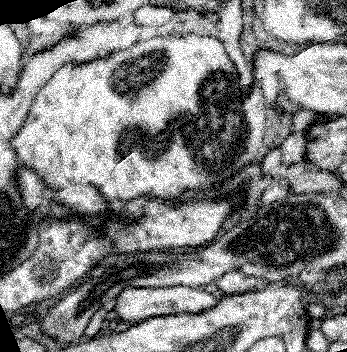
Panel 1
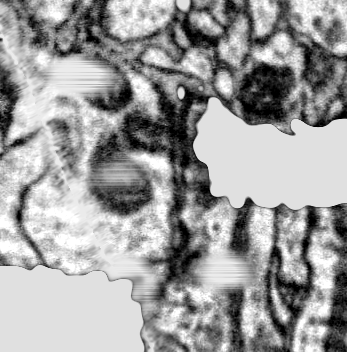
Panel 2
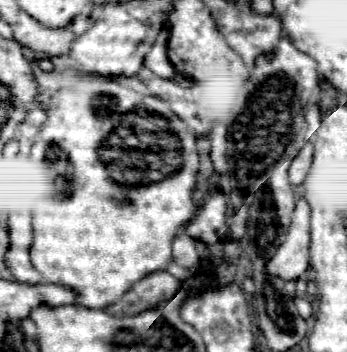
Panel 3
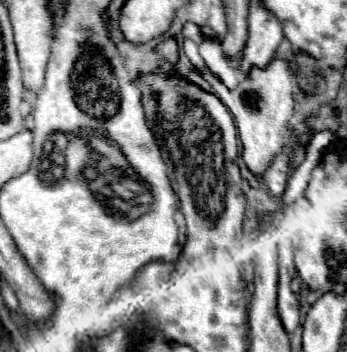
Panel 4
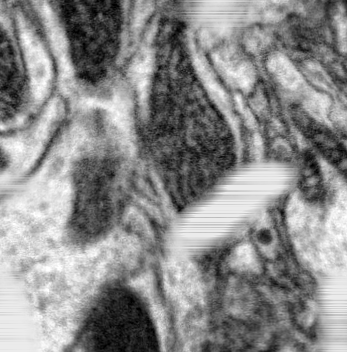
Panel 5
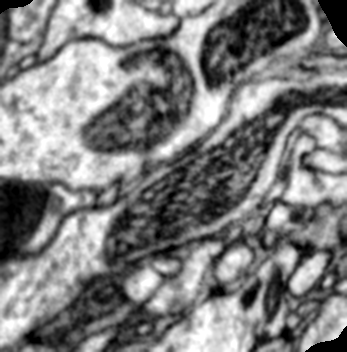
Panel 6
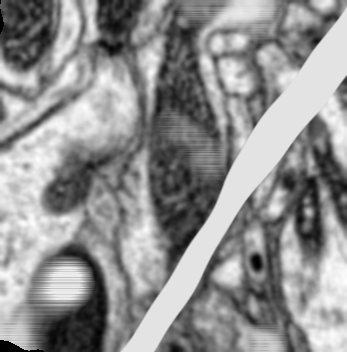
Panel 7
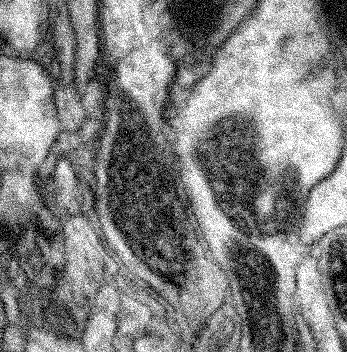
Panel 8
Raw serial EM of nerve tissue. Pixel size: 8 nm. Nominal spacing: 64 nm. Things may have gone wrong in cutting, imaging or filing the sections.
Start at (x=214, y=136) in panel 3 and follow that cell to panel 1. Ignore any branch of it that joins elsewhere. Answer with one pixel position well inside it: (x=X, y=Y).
(x=276, y=190)

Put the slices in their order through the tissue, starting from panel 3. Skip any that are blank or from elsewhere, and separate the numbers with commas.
3, 1, 2, 4, 8, 6, 5, 7

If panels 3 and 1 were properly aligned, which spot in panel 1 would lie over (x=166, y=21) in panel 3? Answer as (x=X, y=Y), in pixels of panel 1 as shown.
(x=337, y=108)

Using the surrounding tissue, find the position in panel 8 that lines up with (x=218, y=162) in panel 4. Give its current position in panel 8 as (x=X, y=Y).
(x=118, y=185)

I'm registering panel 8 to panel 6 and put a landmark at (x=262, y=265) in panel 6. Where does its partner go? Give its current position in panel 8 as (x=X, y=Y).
(x=57, y=219)

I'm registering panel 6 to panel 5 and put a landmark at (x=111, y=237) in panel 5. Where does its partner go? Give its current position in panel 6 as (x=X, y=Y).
(x=88, y=154)

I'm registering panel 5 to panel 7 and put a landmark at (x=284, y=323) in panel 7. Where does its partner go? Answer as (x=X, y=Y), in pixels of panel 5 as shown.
(x=307, y=273)

